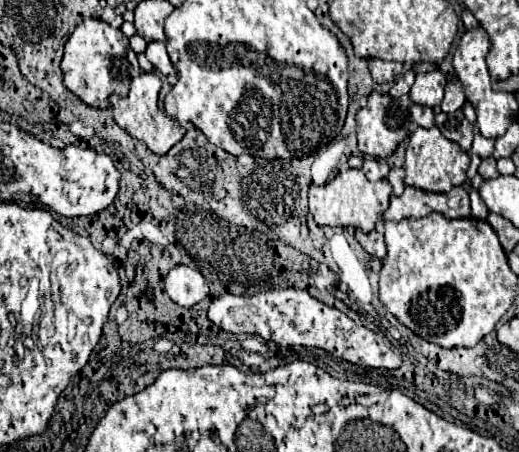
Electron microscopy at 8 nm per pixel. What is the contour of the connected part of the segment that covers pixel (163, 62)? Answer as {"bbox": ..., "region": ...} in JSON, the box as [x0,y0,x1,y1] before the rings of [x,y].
{"bbox":[145,43,177,77],"region":[[[149,43],[147,45],[147,51],[145,51],[147,59],[155,65],[155,69],[165,75],[165,77],[175,77],[177,75],[177,69],[173,67],[171,59],[169,59],[169,53],[165,49],[165,43]]]}

